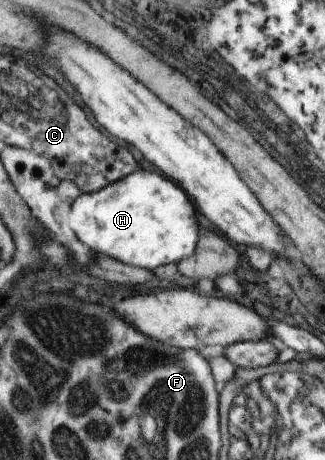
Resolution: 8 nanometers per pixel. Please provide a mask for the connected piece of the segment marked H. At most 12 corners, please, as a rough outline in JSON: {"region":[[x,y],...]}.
{"region":[[143,169],[81,193],[92,255],[148,271],[199,244],[190,199]]}

